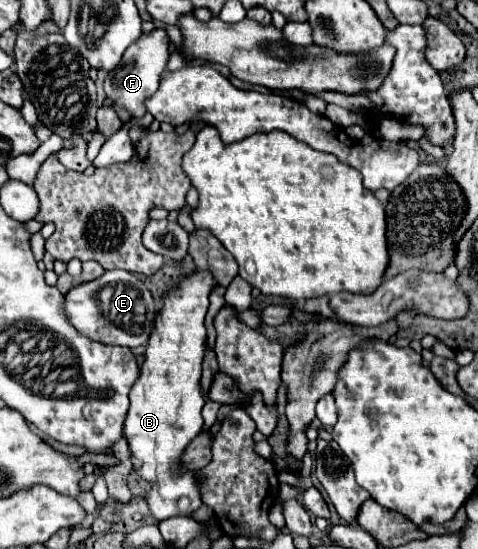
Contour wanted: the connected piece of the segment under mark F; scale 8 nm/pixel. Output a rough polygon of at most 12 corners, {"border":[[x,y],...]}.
{"border":[[162,26],[142,34],[104,80],[114,108],[146,114],[168,64]]}

